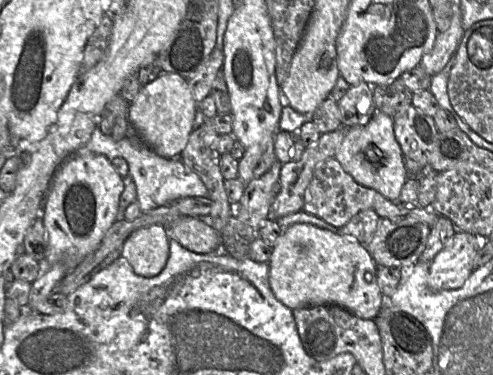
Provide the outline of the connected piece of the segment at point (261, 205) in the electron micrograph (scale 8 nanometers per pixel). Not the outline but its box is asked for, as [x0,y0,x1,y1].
[235,161,282,230]

